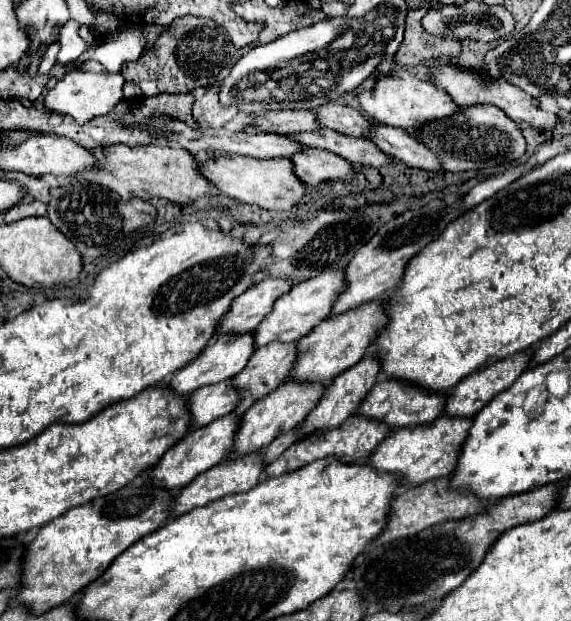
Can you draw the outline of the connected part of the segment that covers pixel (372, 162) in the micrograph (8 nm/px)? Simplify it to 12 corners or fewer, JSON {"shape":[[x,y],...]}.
{"shape":[[321,129],[293,135],[297,143],[337,153],[355,167],[385,167],[369,139]]}

